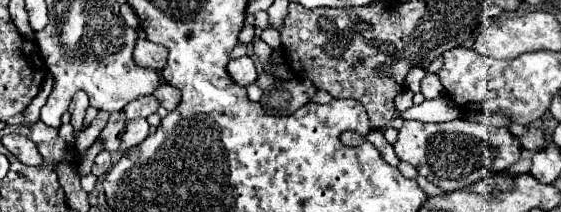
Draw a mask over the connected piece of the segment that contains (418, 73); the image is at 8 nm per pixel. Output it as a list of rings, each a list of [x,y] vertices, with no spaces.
[[[413,68],[409,74],[407,74],[407,80],[405,80],[405,86],[411,90],[411,92],[419,92],[419,84],[423,80],[427,72],[423,68]]]

